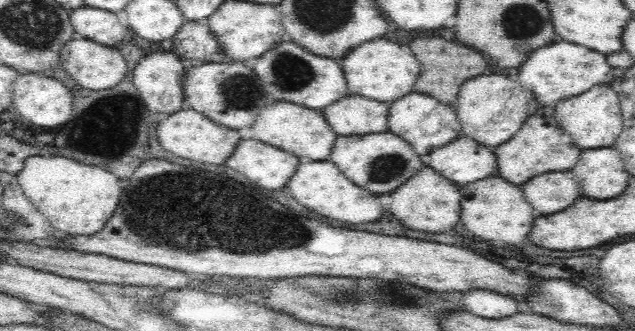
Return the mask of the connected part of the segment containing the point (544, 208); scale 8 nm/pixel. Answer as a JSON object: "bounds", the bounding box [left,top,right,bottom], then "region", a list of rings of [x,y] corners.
{"bounds":[521,169,582,215],"region":[[[570,169],[538,174],[521,188],[526,201],[536,209],[538,215],[558,213],[582,197],[576,175]]]}

